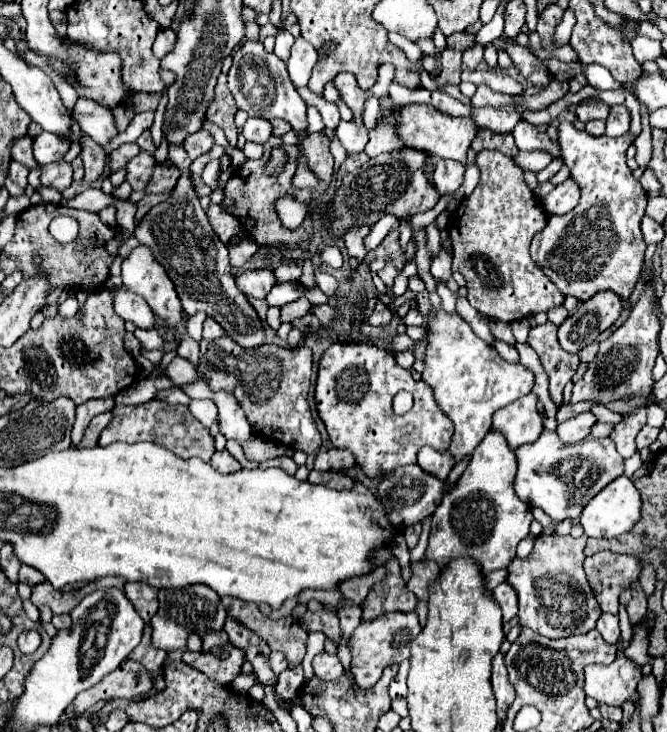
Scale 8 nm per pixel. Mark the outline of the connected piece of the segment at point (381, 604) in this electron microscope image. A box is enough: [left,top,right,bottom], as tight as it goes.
[362,558,418,620]

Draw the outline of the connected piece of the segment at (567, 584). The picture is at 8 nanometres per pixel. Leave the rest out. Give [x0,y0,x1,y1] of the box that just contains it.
[506,534,602,638]

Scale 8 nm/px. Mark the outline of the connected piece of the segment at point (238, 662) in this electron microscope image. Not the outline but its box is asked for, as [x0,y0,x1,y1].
[182,644,244,686]

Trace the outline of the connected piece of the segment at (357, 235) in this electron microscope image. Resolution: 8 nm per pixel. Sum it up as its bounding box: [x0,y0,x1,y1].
[344,226,370,262]

